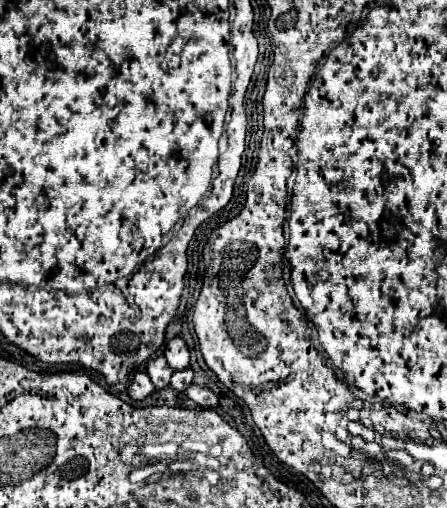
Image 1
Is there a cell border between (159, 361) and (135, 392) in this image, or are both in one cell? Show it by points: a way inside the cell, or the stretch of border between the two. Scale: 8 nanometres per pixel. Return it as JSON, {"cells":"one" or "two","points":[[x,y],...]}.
{"cells":"two","points":[[143,369],[148,373],[148,376],[150,376],[150,378],[152,379],[152,382],[154,383],[156,390]]}

